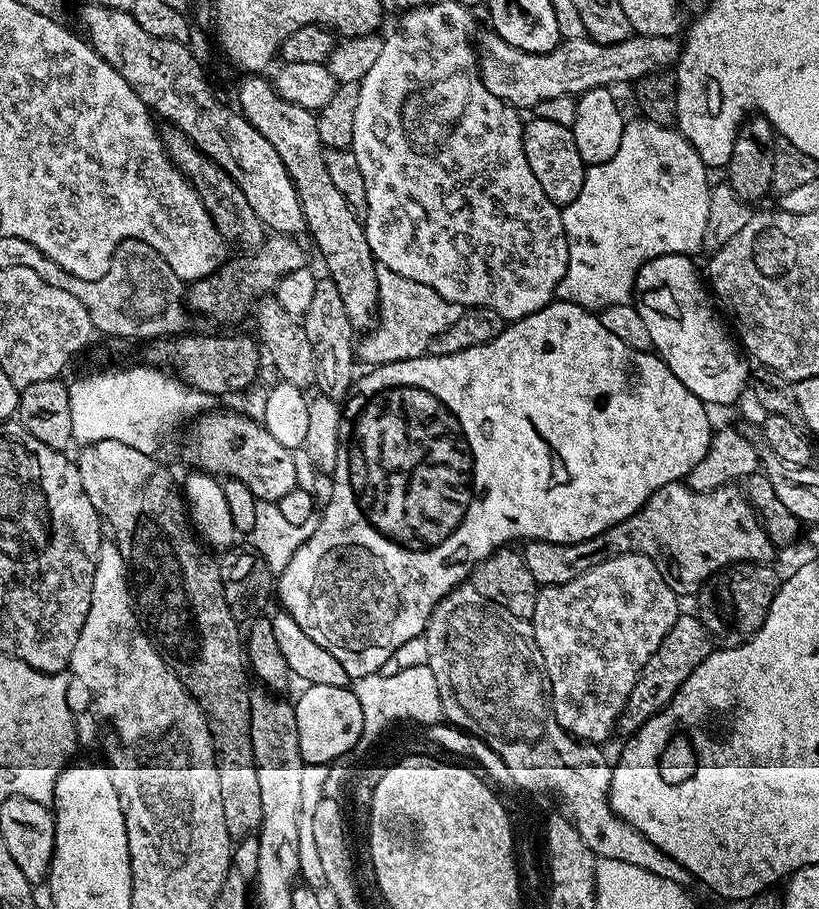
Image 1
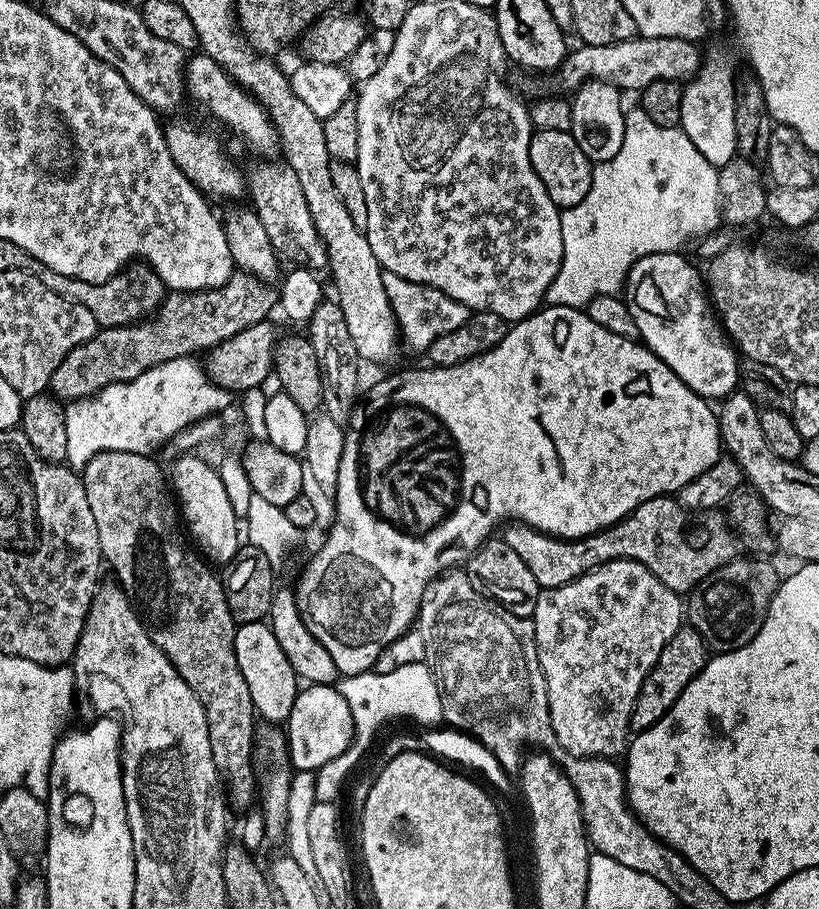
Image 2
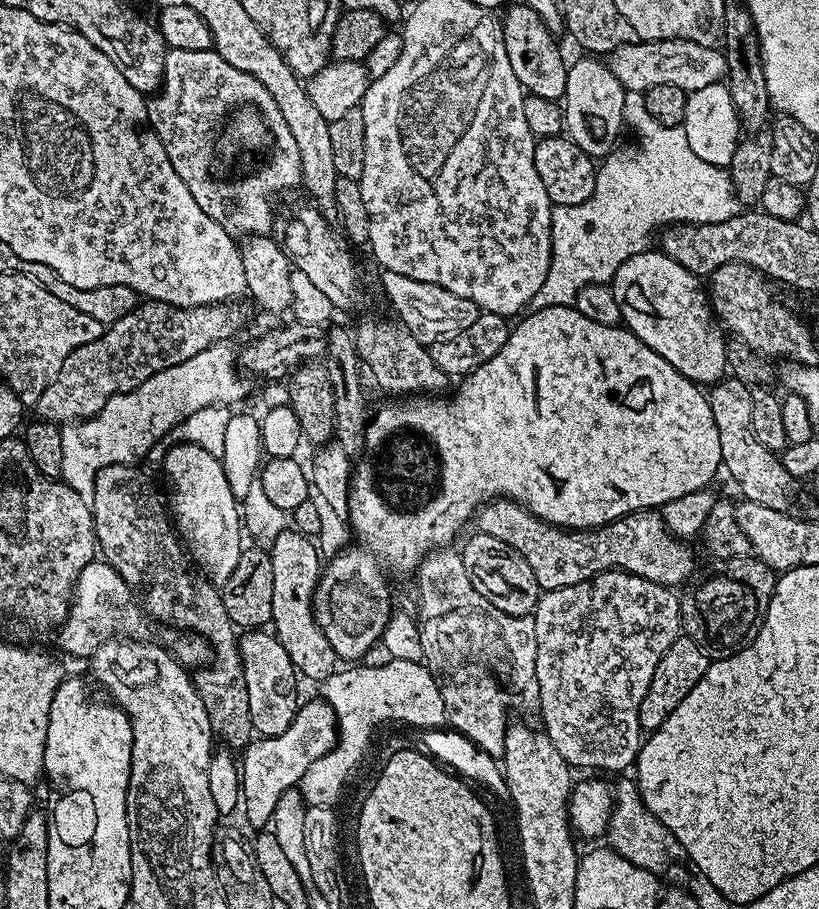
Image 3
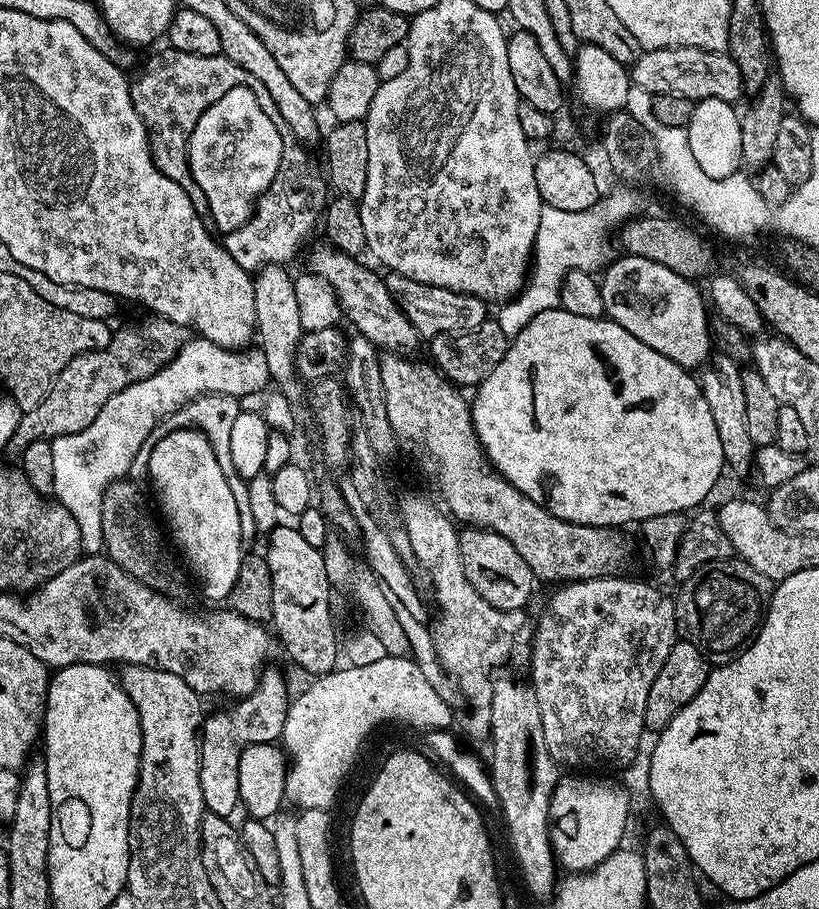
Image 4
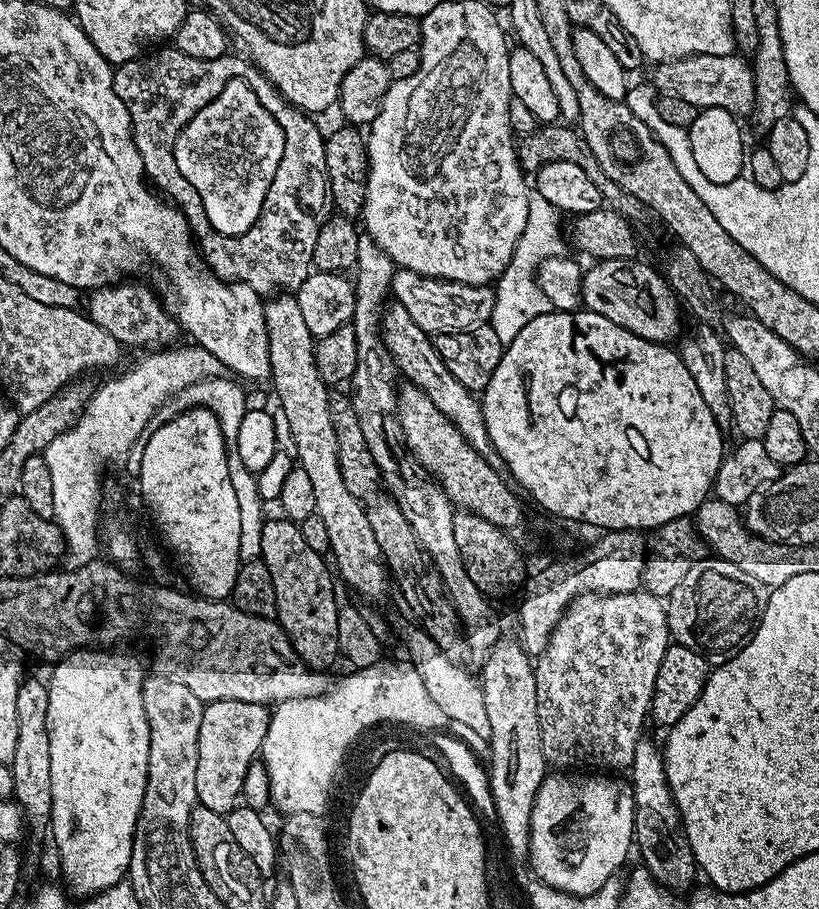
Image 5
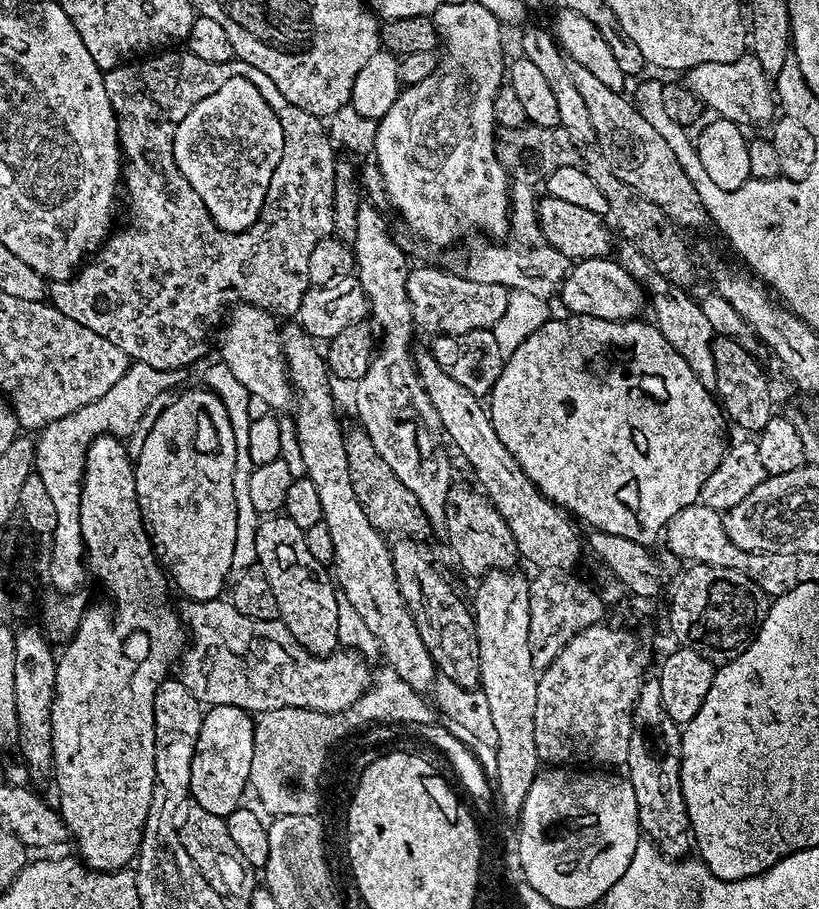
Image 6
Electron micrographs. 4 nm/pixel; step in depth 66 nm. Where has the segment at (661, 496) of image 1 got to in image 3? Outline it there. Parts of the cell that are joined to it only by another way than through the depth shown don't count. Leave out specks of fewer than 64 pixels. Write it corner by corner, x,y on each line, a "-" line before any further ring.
497,498
487,501
475,513
476,532
491,534
514,546
522,558
526,558
530,570
544,591
558,590
566,586
578,586
578,582
593,580
603,572
629,572
638,574
655,584
683,585
692,579
698,563
692,557
689,546
669,532
661,513
656,510
631,512
600,528
569,530
556,524
547,524
516,500

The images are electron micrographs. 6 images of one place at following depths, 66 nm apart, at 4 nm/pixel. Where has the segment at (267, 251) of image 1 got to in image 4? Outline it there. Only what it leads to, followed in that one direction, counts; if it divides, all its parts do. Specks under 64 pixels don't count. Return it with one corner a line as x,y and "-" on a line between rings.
155,314
149,315
147,318
149,320
140,320
137,324
130,325
129,328
119,329
117,327
113,331
110,342
104,348
99,348
93,352
83,352
74,357
56,375
50,390
42,398
42,402
38,402
38,406
34,406
34,410
21,415
20,420
12,430
11,447
16,448
16,450
23,450
27,444
35,440
51,442
57,436
78,434
82,430
86,430
86,426
90,426
90,422
94,422
94,418
98,418
102,406
106,406
106,402
110,402
110,398
114,398
114,394
126,390
126,386
130,386
134,382
142,382
146,378
150,378
162,366
169,364
182,350
182,346
188,343
190,339
189,329
185,325
170,322

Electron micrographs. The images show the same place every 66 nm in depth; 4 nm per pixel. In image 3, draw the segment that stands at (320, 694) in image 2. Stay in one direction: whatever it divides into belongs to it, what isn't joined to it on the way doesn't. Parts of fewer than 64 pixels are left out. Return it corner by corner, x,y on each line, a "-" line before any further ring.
322,698
306,701
299,707
295,718
293,718
286,732
278,736
257,737
249,741
247,747
242,750
239,765
239,776
241,784
242,812
252,831
258,832
265,829
275,812
282,796
286,790
291,787
297,787
302,781
303,776
307,774
308,768
316,760
324,757
337,744
337,722
334,710
328,702

